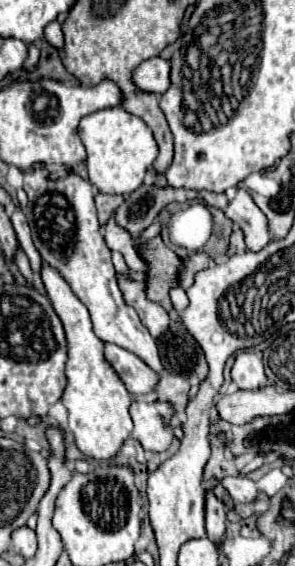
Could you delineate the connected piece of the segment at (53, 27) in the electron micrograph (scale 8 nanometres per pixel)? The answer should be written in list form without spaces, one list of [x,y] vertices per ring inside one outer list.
[[[51,22],[47,28],[45,28],[45,40],[55,46],[57,50],[63,50],[63,30],[61,30],[61,24],[59,22]]]

